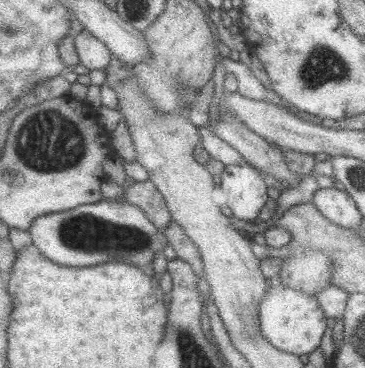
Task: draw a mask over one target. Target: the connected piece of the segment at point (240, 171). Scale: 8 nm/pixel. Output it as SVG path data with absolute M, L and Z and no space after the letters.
M249 164L224 165L220 177L219 200L225 204L232 215L239 220L257 223L255 217L259 209L268 201L266 186L256 170Z

